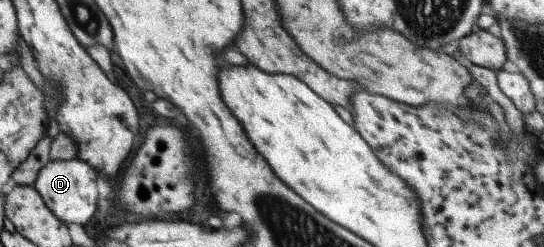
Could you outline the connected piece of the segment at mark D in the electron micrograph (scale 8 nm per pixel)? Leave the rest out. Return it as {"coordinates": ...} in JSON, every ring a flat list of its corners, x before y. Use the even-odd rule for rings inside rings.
{"coordinates":[[80,159,48,160,37,172,31,186,42,197,43,203,65,225,79,223,83,225,96,213,97,189,95,178,97,171]]}

